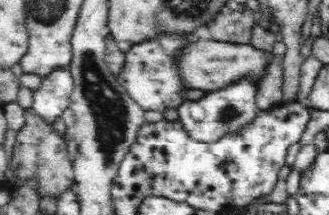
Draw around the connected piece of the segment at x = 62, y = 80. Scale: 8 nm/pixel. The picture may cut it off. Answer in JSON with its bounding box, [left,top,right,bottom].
[31,65,73,125]

